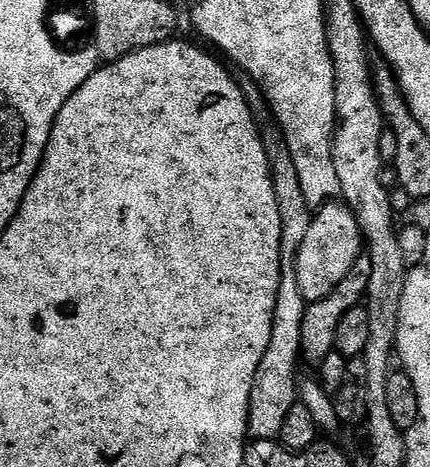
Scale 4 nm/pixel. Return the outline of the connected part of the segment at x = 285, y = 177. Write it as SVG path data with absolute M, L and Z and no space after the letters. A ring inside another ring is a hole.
M275 127L264 128L264 149L268 155L268 165L272 171L274 194L278 198L278 218L282 218L282 246L280 247L280 281L278 282L278 298L274 302L274 322L270 330L270 346L266 346L266 354L262 354L262 362L258 362L258 374L254 374L252 393L250 394L250 410L248 411L248 434L252 440L276 440L282 430L282 421L286 414L298 403L298 379L296 367L301 367L302 357L302 314L306 314L309 301L302 298L302 290L298 287L298 254L302 250L302 242L306 242L306 230L310 230L314 210L306 202L306 194L302 194L302 185L298 182L298 170L294 166L294 158L290 158L290 150L284 145L284 137Z

